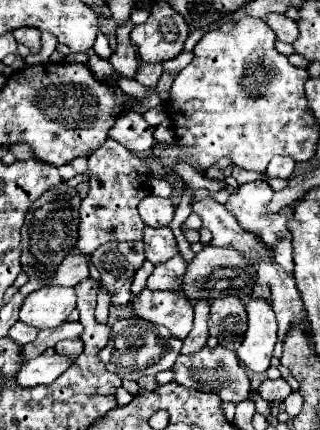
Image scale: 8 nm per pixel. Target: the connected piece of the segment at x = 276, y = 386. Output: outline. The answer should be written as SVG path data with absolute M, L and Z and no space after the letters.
M278 378L278 380L266 380L260 388L258 388L260 396L266 400L266 402L280 402L284 400L292 390L290 390L290 384L284 380L284 378Z

